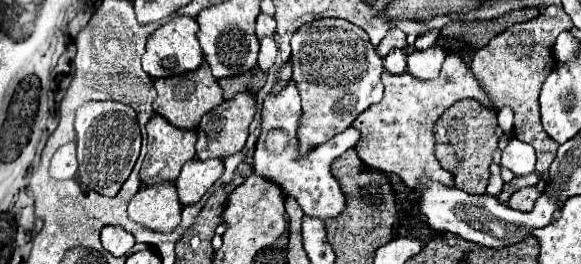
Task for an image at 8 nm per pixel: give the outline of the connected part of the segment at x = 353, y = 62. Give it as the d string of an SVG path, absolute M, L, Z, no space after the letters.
M317 18L303 24L291 38L293 80L301 94L303 114L297 128L299 156L325 144L349 128L355 118L383 98L383 60L359 26L341 18Z

